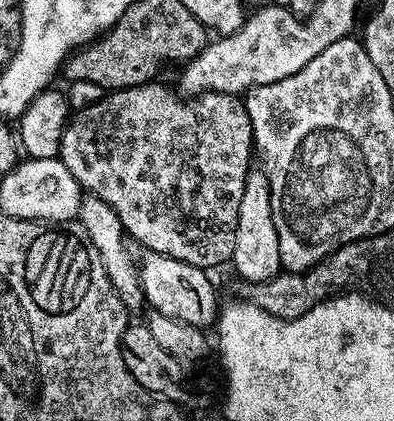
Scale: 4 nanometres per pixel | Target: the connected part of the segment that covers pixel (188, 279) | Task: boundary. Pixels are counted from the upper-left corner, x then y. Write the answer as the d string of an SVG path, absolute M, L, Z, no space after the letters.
M145 251L144 261L139 261L140 288L144 291L147 307L152 312L160 312L166 318L174 318L178 322L186 322L190 326L208 330L218 320L218 304L216 306L216 288L205 269L190 266L186 262L178 262L178 258L163 256L157 252Z

